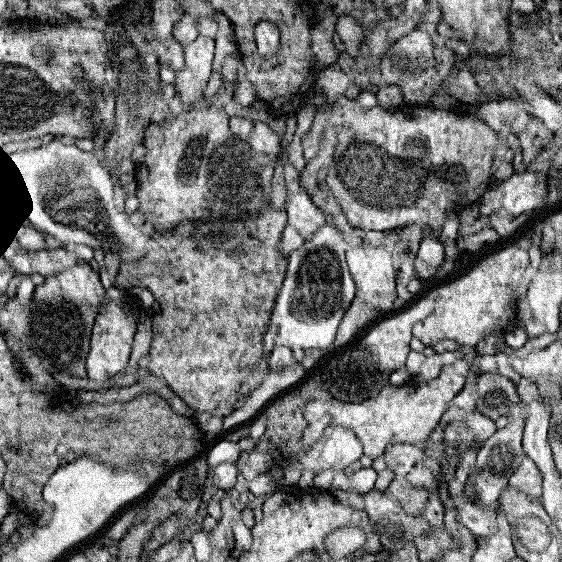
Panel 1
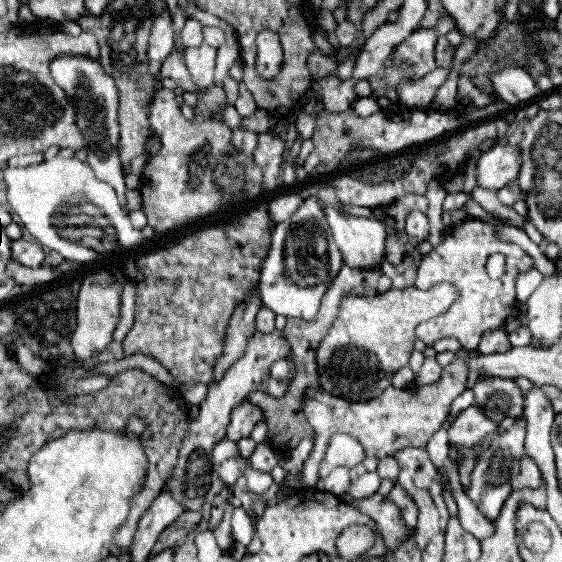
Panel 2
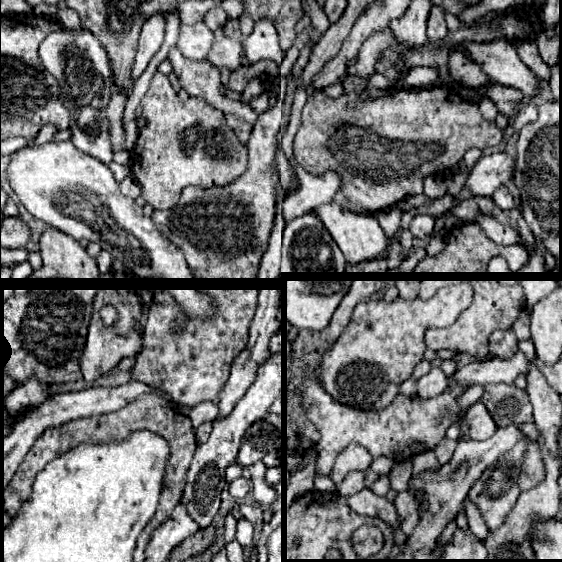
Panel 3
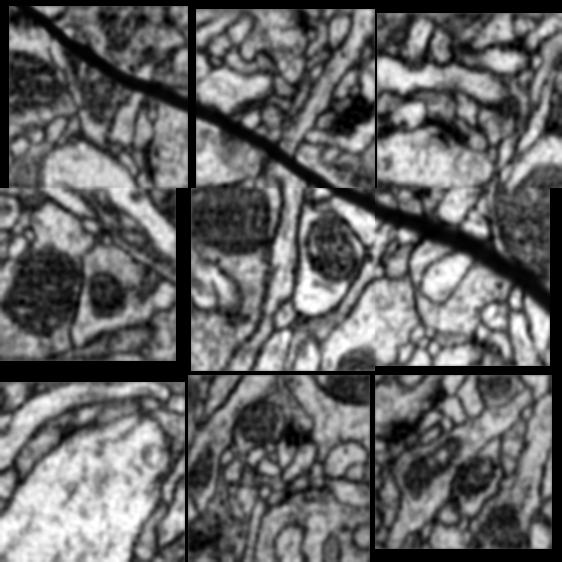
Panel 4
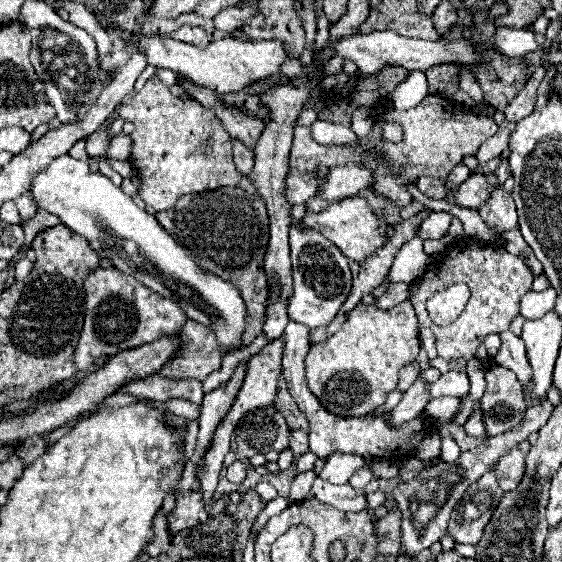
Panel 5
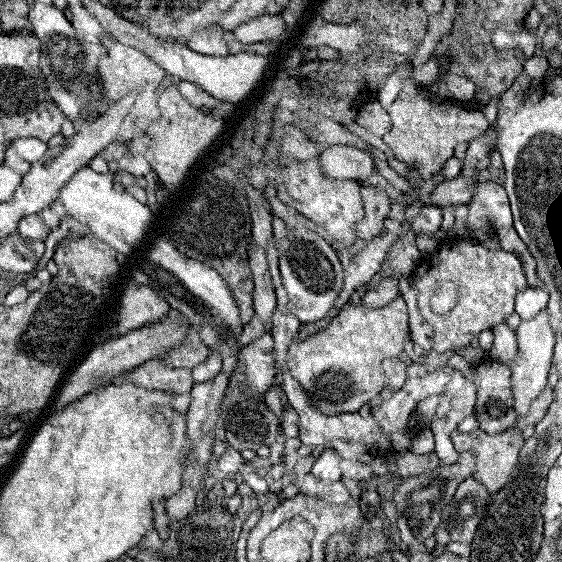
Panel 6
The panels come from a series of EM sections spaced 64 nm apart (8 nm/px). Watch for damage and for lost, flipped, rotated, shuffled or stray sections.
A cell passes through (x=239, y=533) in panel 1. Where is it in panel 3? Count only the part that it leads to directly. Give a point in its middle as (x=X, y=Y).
(x=245, y=535)

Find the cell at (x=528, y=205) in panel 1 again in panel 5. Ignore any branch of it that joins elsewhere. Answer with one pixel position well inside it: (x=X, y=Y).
(x=476, y=191)

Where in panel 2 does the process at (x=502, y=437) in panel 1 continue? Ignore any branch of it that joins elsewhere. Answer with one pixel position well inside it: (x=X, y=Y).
(x=491, y=479)

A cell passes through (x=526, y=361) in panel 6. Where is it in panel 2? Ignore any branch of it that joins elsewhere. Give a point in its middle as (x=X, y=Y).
(x=546, y=306)

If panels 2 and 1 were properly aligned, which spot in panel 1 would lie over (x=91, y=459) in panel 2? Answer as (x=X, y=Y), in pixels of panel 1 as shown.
(x=105, y=484)

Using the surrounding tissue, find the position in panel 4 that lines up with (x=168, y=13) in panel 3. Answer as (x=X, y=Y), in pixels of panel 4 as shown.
(x=166, y=38)

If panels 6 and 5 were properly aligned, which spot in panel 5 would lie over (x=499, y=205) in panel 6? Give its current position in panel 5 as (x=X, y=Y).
(x=506, y=209)

